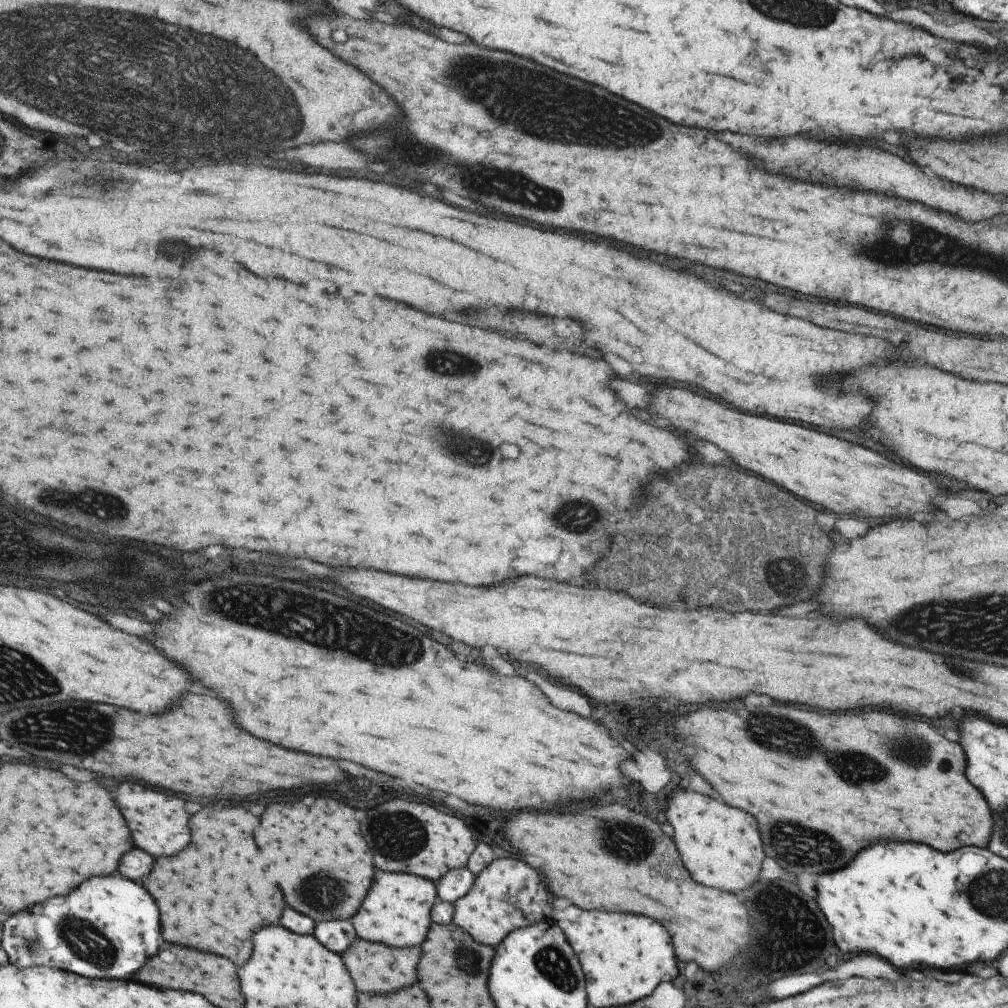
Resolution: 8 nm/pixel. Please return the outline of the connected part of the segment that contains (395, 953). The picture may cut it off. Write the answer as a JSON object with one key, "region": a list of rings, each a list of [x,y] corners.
{"region":[[[358,937],[351,942],[351,946],[339,954],[341,962],[347,966],[347,972],[351,972],[351,980],[355,982],[355,988],[363,994],[389,994],[399,988],[405,988],[417,981],[417,962],[421,956],[419,945],[409,948],[393,948],[385,944],[369,942]]]}

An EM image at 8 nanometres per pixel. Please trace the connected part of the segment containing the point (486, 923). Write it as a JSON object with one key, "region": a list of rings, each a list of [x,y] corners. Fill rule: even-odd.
{"region":[[[513,858],[491,860],[476,877],[465,896],[453,902],[451,922],[476,943],[495,947],[511,930],[525,928],[551,914],[553,896],[547,892],[539,874],[525,862]]]}

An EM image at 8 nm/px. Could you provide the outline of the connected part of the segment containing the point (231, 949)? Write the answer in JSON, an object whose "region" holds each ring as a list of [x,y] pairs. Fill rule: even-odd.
{"region":[[[225,806],[221,810],[201,808],[191,816],[191,846],[183,850],[183,854],[153,862],[153,870],[143,878],[143,888],[153,896],[159,908],[163,940],[201,952],[213,952],[229,958],[235,966],[243,966],[251,954],[249,934],[259,930],[259,926],[279,924],[285,904],[275,882],[267,880],[267,858],[261,858],[253,842],[253,830],[257,826],[259,818],[249,814],[243,806]]]}

